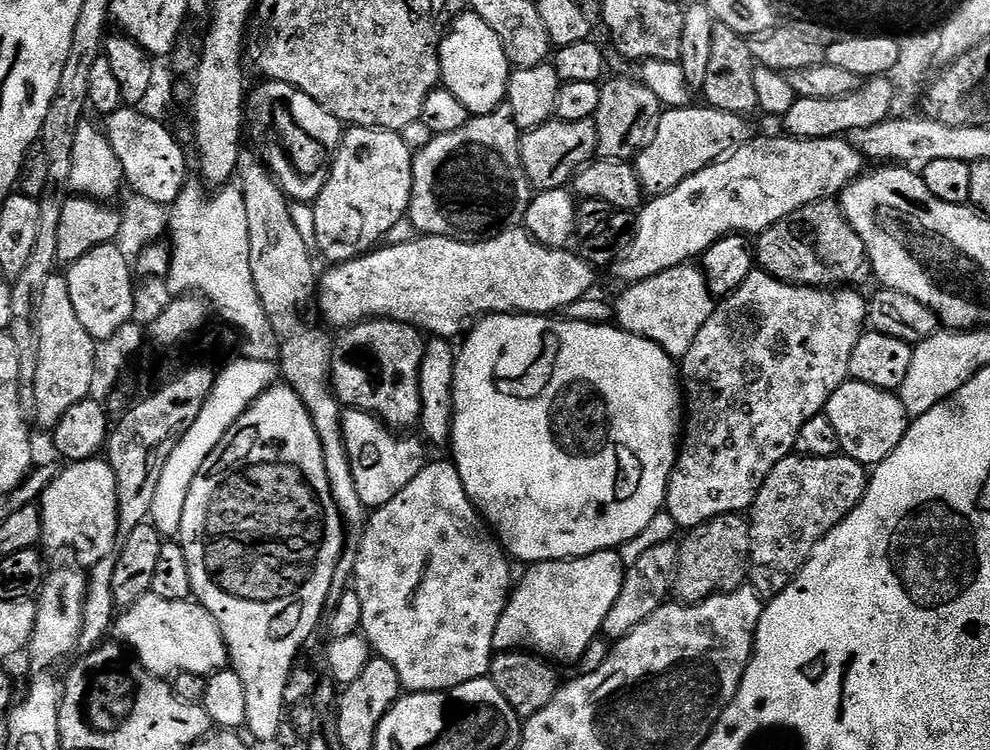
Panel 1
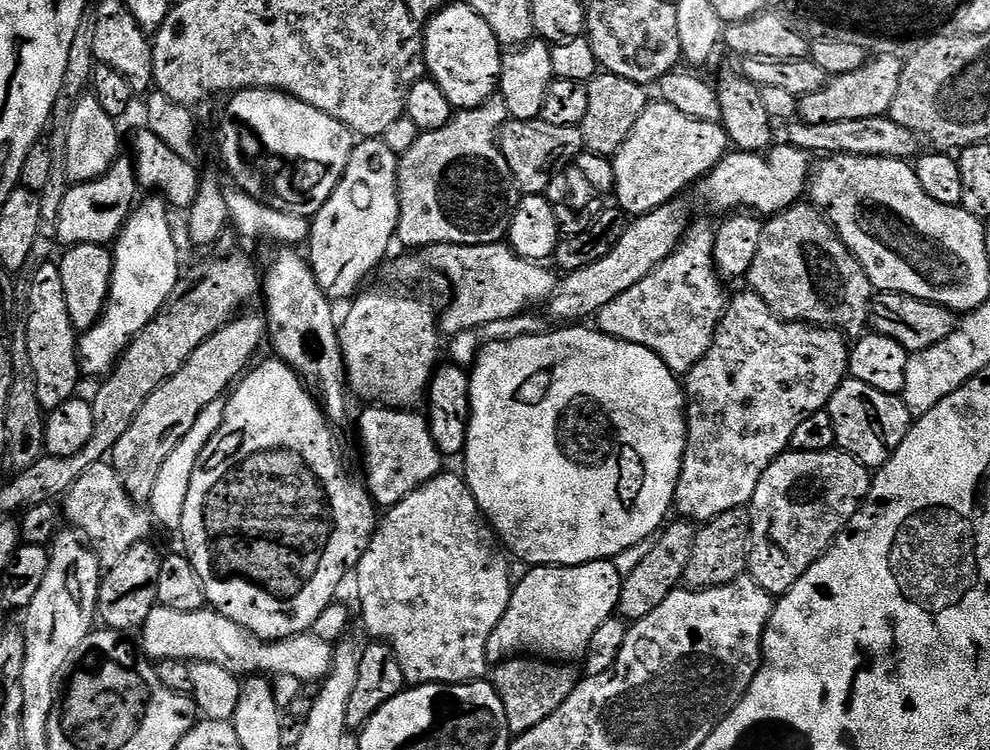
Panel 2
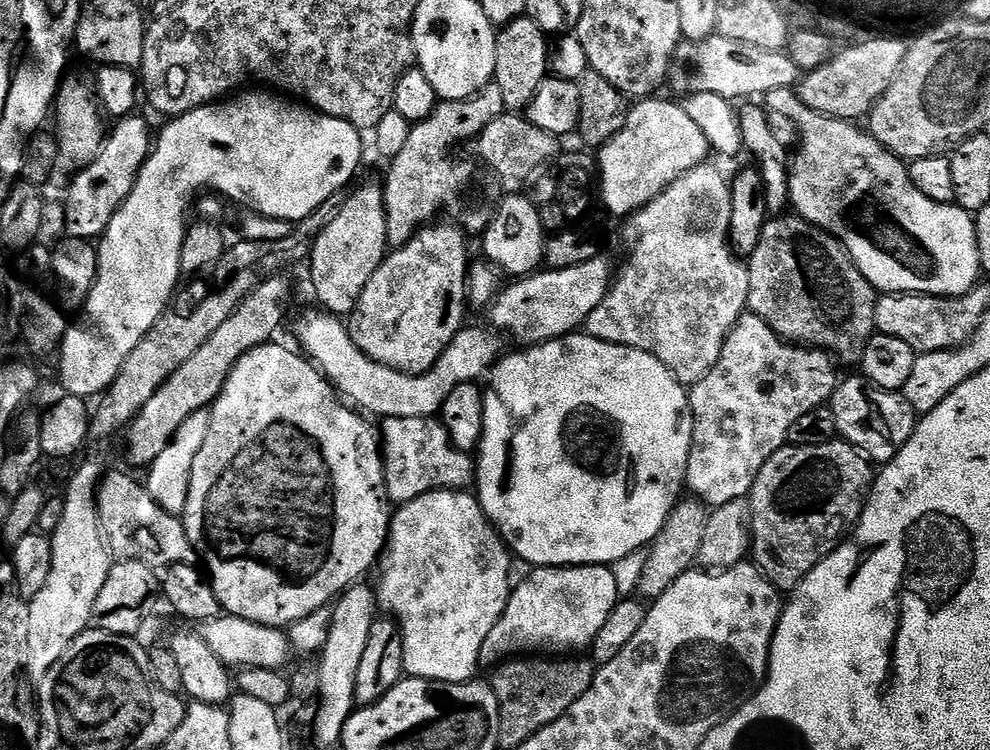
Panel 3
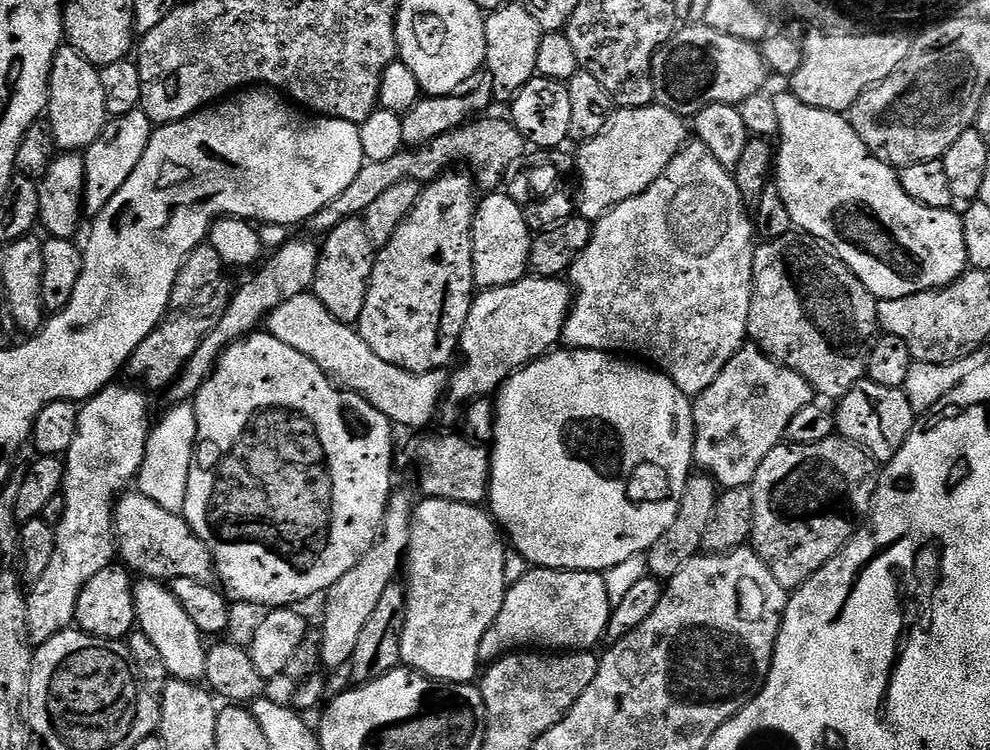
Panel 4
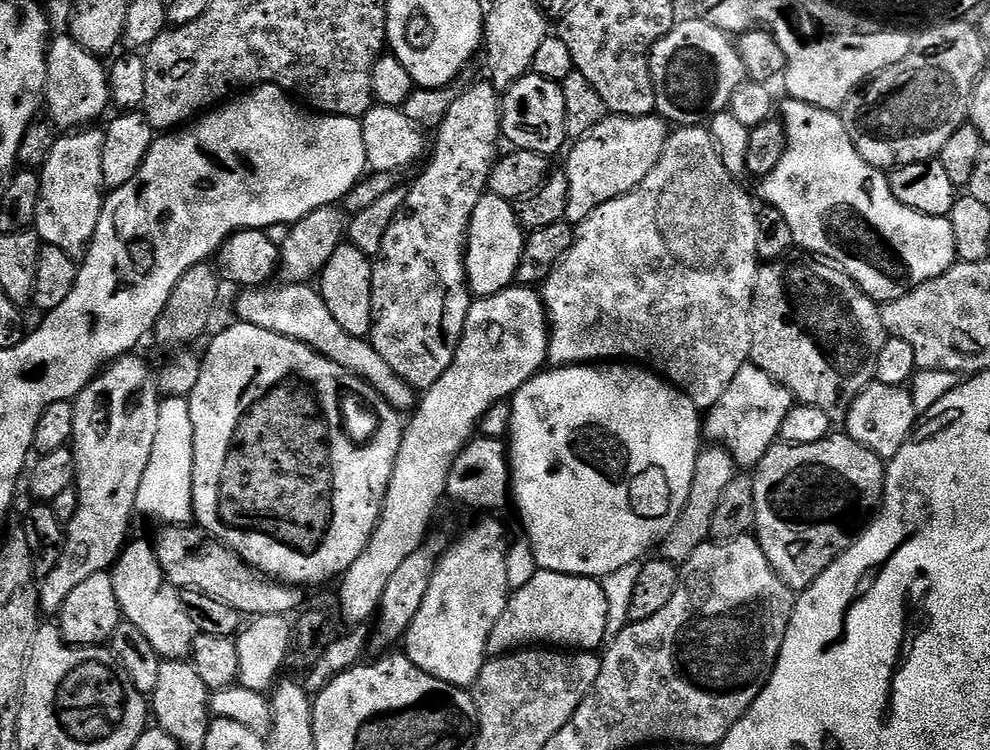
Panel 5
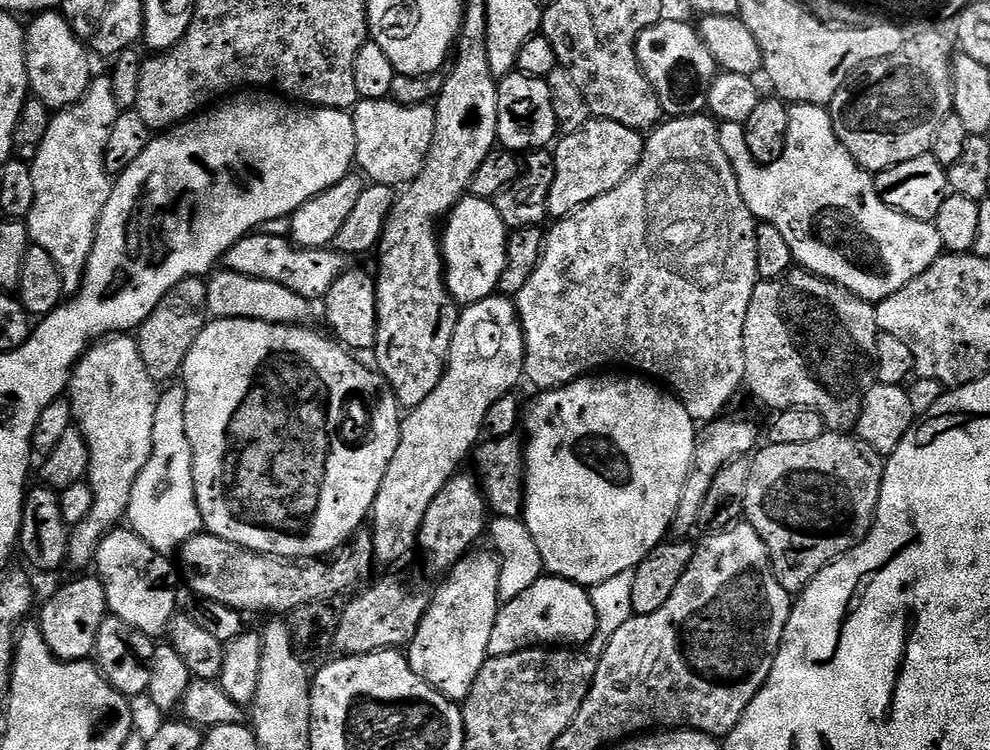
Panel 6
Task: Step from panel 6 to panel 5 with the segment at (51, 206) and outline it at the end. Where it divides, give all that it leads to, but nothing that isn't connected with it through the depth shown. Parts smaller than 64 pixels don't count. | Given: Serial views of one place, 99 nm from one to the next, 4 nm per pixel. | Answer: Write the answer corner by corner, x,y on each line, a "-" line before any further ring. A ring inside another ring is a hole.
88,126
83,130
72,130
61,135
54,142
54,150
50,150
50,158
46,158
43,168
39,169
40,201
36,211
34,230
41,241
50,246
58,246
58,250
66,250
73,258
83,257
92,243
98,230
98,218
104,209
106,189
102,178
102,146
104,133
99,127

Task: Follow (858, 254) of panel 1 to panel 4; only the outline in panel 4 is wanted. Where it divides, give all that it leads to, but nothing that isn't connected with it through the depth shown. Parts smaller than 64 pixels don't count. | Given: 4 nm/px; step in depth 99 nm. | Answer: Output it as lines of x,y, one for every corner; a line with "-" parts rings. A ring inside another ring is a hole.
793,230
787,232
782,238
777,240
763,241
757,247
756,257
754,258
754,278
752,279
752,301
750,302
750,318
748,319
748,340
755,347
760,348
772,360
776,360
779,364
783,364
785,368
794,370
798,374
802,374
802,378
806,378
806,382
810,382
813,393
817,397
823,398
828,402
839,402
844,395
851,390
859,380
865,379
868,374
868,359
870,358
870,348
878,336
878,310
877,299
870,294
870,290
866,290
866,286
855,276
846,266
846,262
842,262
842,258
838,258
835,252
829,248
826,242
822,242
818,238
809,236
806,232

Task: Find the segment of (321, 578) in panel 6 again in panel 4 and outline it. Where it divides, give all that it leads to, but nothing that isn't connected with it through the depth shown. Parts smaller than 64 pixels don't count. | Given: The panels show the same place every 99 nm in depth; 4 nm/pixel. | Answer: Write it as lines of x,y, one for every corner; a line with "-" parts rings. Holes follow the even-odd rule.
128,490
116,501
114,523
119,559
133,573
141,572
141,577
161,582
194,578
194,582
212,584
217,579
216,563
212,561
206,542
197,538
181,513
162,510
158,502
146,498
138,490

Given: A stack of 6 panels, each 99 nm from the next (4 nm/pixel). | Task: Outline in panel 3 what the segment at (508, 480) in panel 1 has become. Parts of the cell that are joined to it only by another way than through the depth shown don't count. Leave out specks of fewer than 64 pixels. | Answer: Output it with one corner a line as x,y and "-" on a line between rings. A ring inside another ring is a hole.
587,334
564,336
561,340
551,340
539,346
528,346
523,350
516,351
520,352
512,352
509,356
507,353
503,358
496,361
490,373
490,379
487,381
486,391
484,393
484,436
480,440
478,459
475,461
476,478
474,481
474,488
478,493
478,499
482,506
482,510
488,515
488,521
496,527
496,531
499,532
500,537
503,538
504,543
508,545
509,549
511,549
517,557
520,555
521,558
525,560
521,561
528,566
539,566
541,568
567,568
577,564
602,564
610,566
614,562
618,562
618,558
626,558
626,554
634,554
634,550
647,548
648,545
651,544
653,538
662,530
666,518
672,512
673,506
681,499
682,493
686,488
688,459
690,458
690,450
692,449
692,411
688,405
688,392
686,391
685,385
678,383
674,378
674,374
670,374
670,370
666,370
666,366
662,366
662,362
658,362
658,358
654,358
654,354
646,354
642,350
634,350
633,348
627,348
621,344
602,342
598,338
594,338

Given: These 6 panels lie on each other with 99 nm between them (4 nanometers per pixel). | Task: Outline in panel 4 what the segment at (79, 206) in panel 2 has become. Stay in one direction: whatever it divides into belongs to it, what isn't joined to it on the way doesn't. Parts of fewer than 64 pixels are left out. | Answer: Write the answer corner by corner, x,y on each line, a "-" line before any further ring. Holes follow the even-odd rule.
142,111
131,112
125,116
109,119
108,124
98,134
98,138
83,153
84,165
86,166
86,186
84,187
84,212
89,217
95,218
102,210
130,182
130,174
142,162
142,154
150,146
150,138
154,131
154,125
148,115

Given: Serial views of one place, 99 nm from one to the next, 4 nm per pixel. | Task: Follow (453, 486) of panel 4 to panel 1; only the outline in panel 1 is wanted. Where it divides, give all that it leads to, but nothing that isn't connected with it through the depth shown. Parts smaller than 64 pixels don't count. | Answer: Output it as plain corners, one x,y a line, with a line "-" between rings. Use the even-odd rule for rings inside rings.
344,408
340,417
342,418
342,438
346,442
346,454
350,458
350,474
354,474
354,487
358,489
358,498
362,498
362,502
369,510
386,506
390,498
398,498
398,494
402,494
402,490
406,490
406,486
410,486
410,482
414,482
414,478
422,474
426,463
425,441
415,435
412,437
412,434
397,434
379,416
357,408

